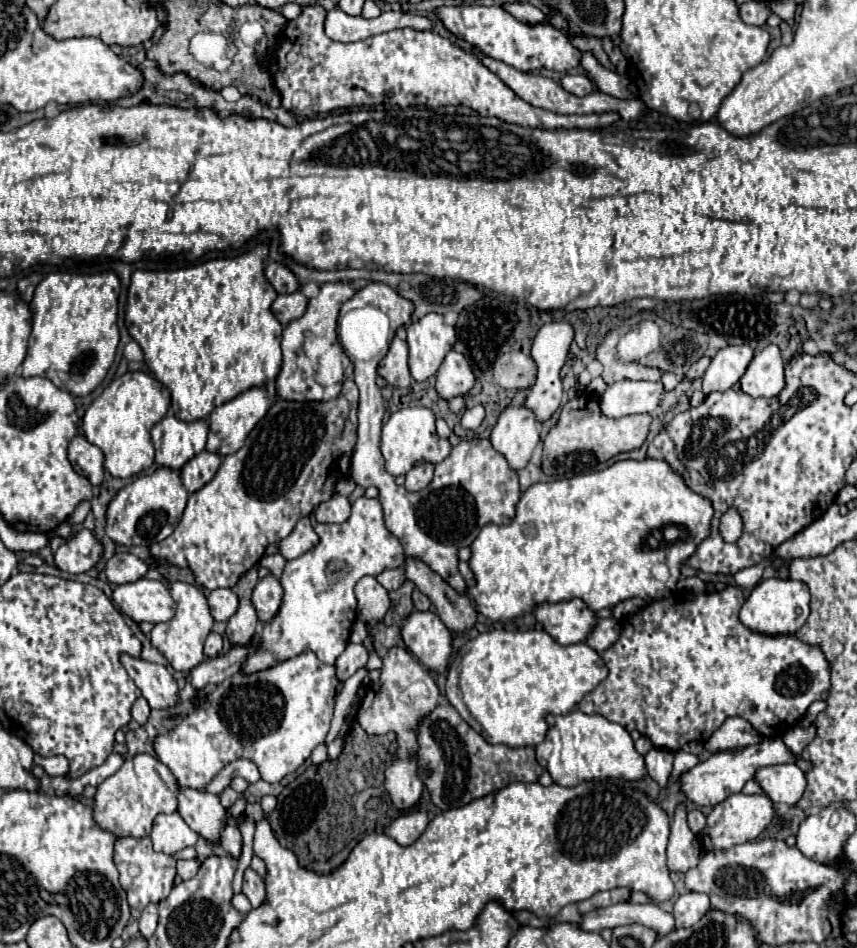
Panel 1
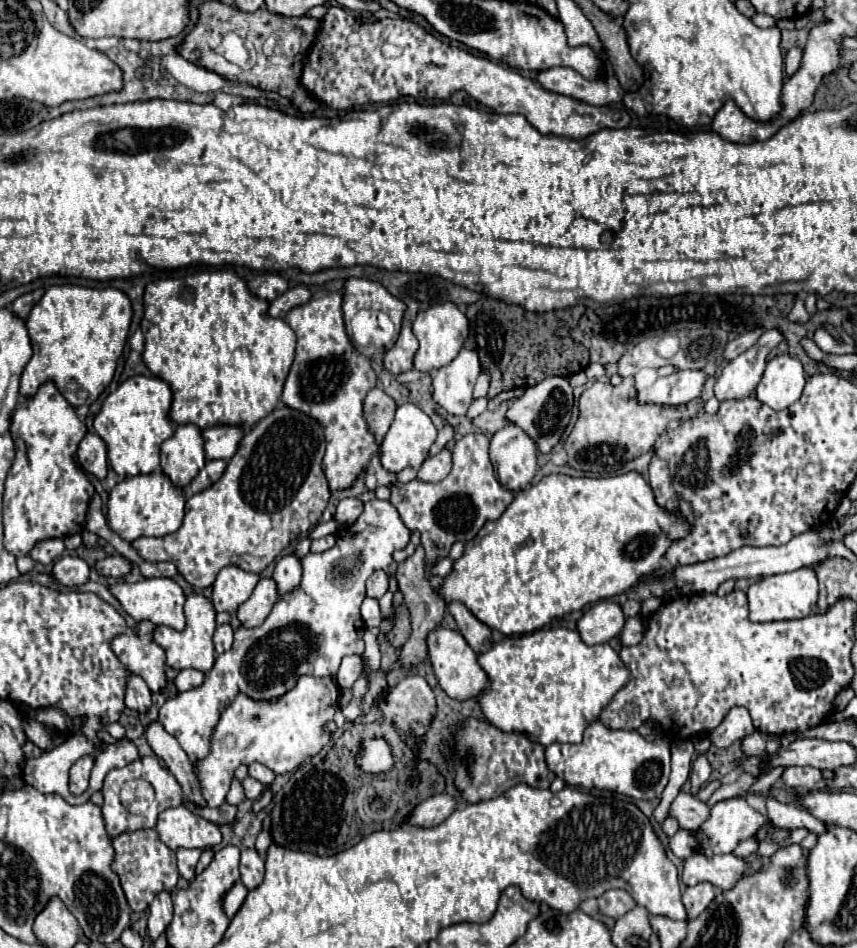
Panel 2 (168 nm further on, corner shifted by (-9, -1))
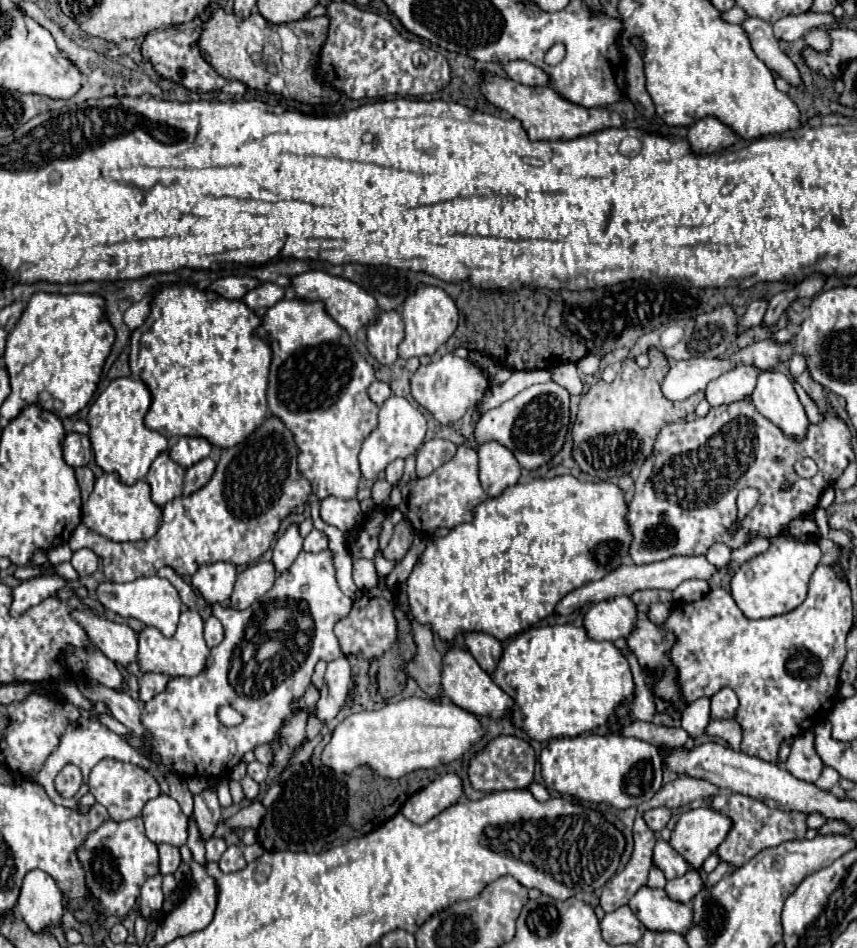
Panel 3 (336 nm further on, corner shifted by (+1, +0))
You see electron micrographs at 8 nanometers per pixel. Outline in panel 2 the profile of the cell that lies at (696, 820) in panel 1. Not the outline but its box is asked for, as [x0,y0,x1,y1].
[671,791,709,831]

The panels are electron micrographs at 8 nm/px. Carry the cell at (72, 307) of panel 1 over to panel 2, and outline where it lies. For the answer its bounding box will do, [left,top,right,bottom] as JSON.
[21,285,133,407]

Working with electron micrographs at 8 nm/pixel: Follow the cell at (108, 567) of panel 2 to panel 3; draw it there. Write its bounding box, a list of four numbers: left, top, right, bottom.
[71,548,99,576]

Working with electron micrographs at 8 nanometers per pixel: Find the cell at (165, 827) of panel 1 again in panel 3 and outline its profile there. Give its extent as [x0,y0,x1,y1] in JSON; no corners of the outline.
[143,794,189,846]

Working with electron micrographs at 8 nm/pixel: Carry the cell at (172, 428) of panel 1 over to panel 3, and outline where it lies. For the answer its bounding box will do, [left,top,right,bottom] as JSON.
[147,452,185,506]

